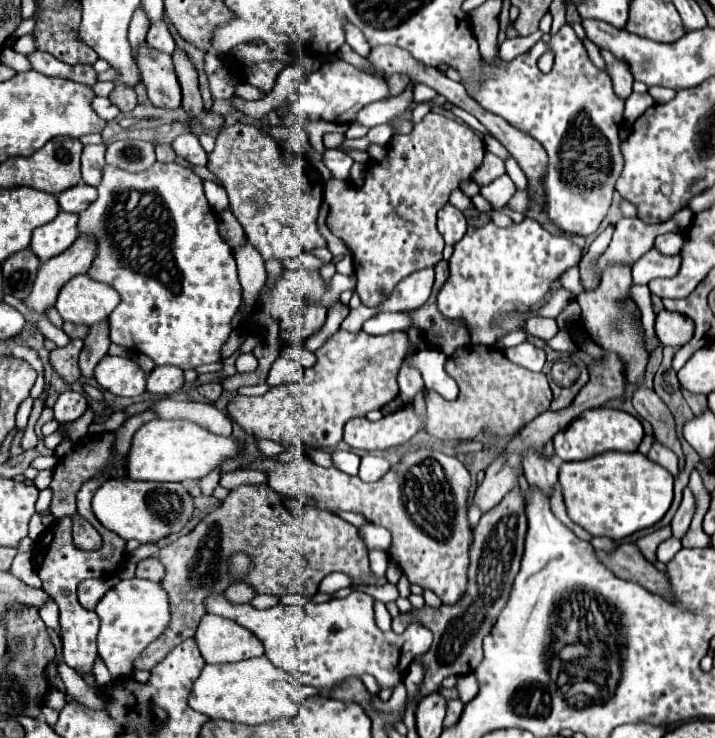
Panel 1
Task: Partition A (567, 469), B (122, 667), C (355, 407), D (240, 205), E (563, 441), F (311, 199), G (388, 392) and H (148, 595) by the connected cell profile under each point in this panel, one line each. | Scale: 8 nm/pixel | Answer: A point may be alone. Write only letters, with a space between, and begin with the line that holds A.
A
B H
C G
D F
E

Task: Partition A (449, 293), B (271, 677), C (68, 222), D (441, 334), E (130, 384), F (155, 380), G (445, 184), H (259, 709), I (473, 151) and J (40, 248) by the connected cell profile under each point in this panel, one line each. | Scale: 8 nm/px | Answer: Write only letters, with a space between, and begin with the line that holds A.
A
B H
C J
D
E
F
G I

